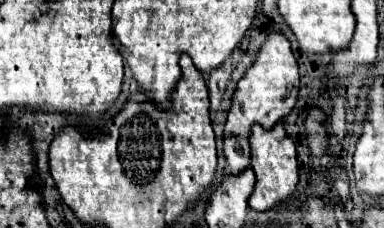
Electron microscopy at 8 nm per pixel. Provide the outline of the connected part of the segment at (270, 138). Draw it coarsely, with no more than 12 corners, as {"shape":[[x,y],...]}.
{"shape":[[253,126],[249,206],[265,212],[295,192],[293,140]]}

